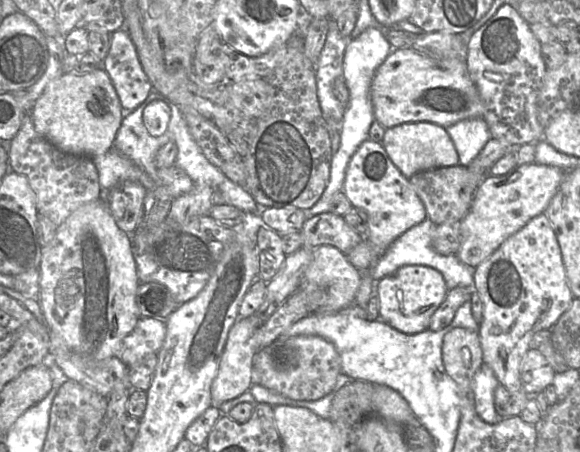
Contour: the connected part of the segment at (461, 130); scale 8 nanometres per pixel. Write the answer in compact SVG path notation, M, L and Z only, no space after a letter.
M469 118L445 127L457 151L459 164L468 167L492 138L483 118Z

